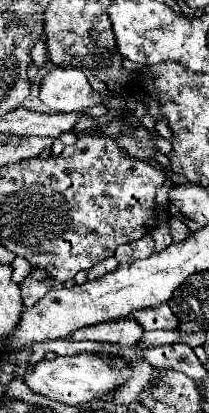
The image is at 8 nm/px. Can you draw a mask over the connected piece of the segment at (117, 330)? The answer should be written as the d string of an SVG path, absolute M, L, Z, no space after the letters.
M120 318L110 322L100 322L94 326L84 326L80 330L74 330L66 340L96 340L96 342L118 342L122 346L132 346L142 338L142 326L134 318Z

